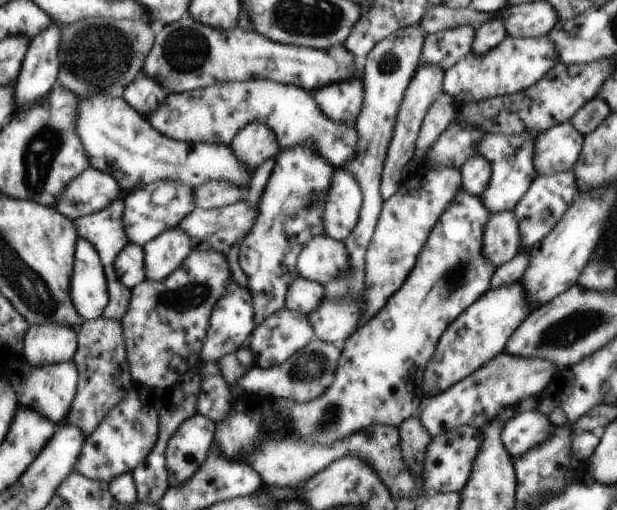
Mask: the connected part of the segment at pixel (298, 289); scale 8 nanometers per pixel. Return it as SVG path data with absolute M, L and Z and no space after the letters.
M299 275L289 287L285 307L309 315L322 304L324 291L325 287L322 284L307 280Z

